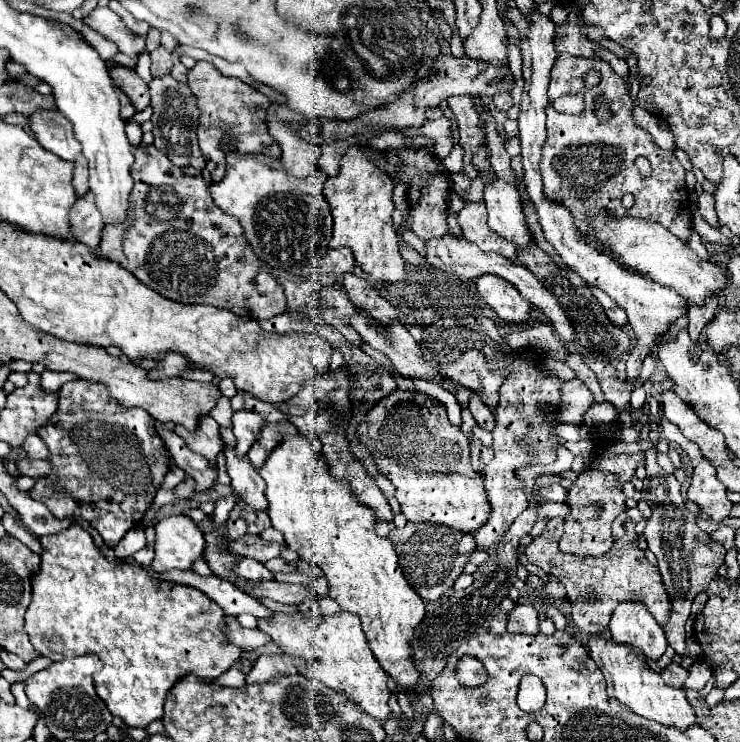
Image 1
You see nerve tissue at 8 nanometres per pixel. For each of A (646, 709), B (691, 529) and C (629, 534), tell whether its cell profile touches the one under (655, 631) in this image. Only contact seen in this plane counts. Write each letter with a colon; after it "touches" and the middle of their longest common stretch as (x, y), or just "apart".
A: touches (630, 646)
B: touches (665, 636)
C: touches (639, 603)

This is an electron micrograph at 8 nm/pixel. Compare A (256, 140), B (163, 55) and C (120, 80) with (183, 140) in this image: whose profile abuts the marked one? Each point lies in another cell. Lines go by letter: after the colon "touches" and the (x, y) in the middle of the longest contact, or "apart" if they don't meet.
A: touches (197, 118)
B: touches (160, 75)
C: touches (149, 94)

